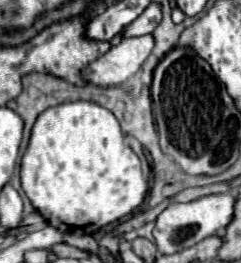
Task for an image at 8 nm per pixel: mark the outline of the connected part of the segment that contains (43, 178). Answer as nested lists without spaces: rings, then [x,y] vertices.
[[[90,101],[62,103],[46,109],[34,123],[28,149],[22,157],[20,179],[26,197],[32,201],[34,209],[50,223],[64,233],[70,231],[90,231],[114,223],[130,213],[134,213],[148,195],[148,179],[142,175],[140,159],[126,145],[120,131],[118,119],[104,107]]]

